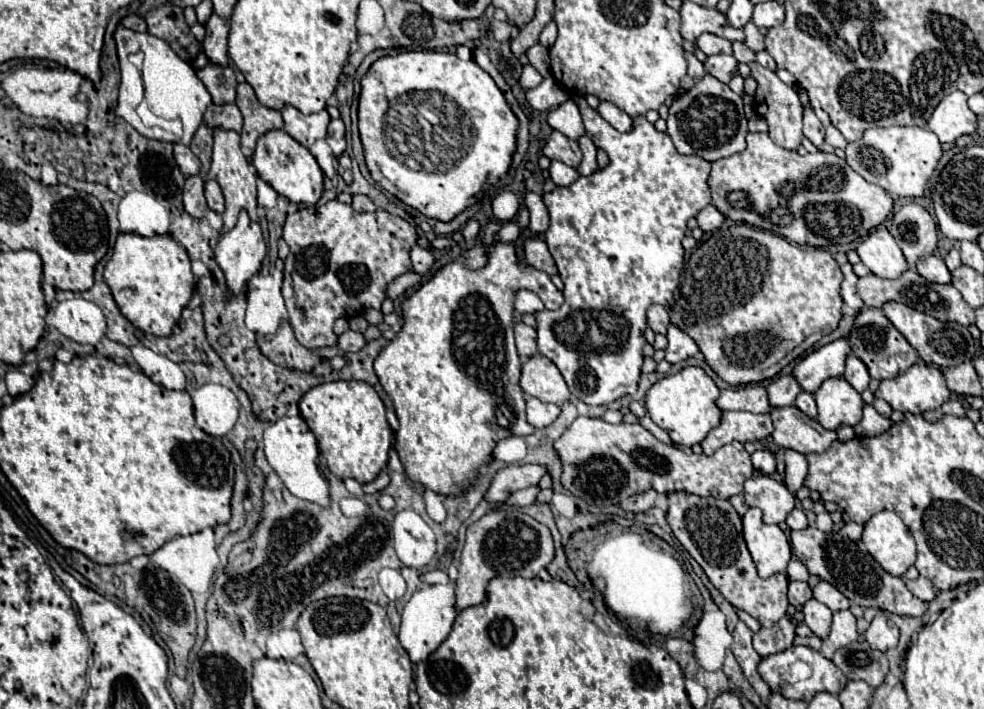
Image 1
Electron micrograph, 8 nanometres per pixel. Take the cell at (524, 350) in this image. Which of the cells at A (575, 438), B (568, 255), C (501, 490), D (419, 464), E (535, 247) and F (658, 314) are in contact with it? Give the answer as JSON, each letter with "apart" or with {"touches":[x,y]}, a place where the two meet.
{"A":"apart","B":{"touches":[536,340]},"C":"apart","D":{"touches":[515,343]},"E":"apart","F":"apart"}

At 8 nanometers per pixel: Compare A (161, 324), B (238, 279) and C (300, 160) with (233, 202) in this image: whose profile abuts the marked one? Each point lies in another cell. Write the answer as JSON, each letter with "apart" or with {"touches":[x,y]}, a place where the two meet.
{"A":"apart","B":{"touches":[237,219]},"C":{"touches":[252,167]}}

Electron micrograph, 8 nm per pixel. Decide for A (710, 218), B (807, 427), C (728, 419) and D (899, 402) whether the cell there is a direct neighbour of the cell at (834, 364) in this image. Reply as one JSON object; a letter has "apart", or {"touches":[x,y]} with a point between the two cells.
{"A":"apart","B":"apart","C":"apart","D":"apart"}

